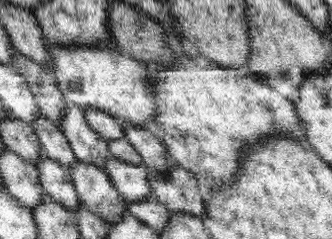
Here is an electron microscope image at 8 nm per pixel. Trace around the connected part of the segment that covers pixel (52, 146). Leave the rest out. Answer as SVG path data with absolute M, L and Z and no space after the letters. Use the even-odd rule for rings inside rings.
M41 114L38 115L32 127L41 140L44 153L50 159L61 163L65 168L70 168L76 163L76 154L60 128L54 126Z

